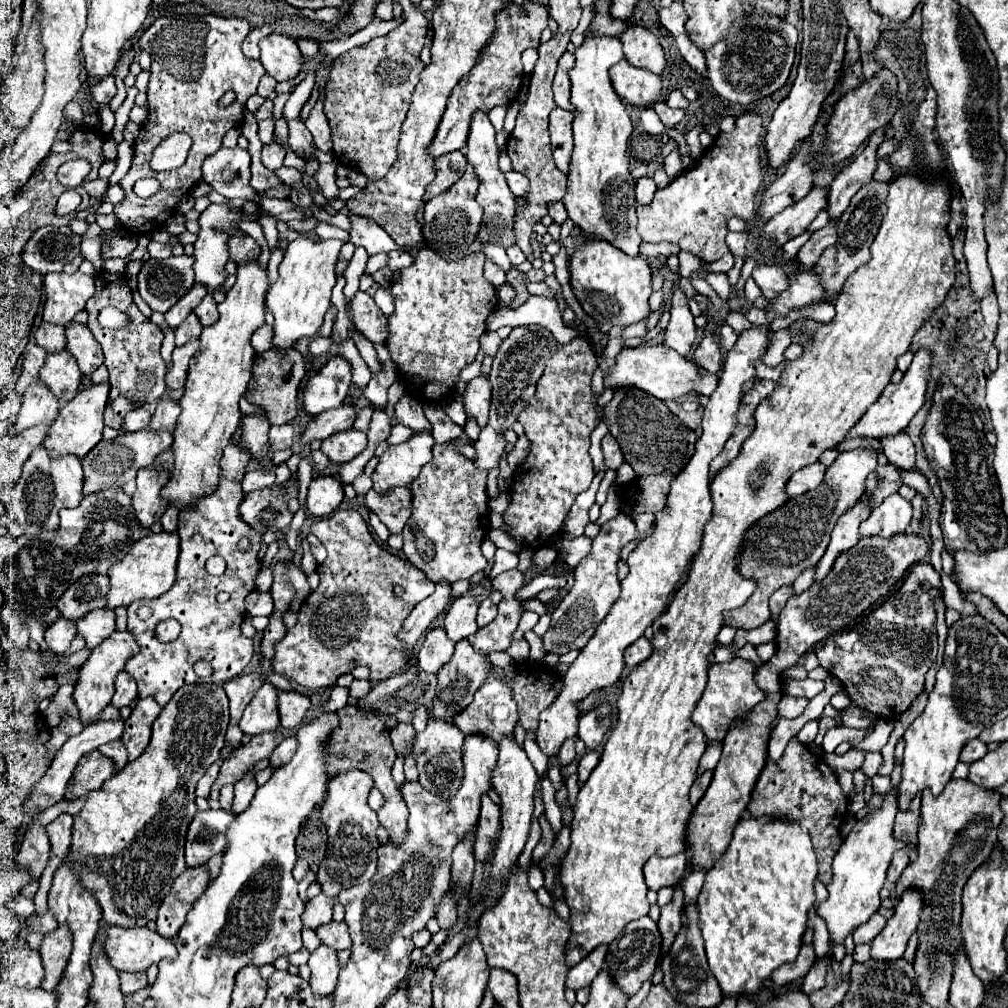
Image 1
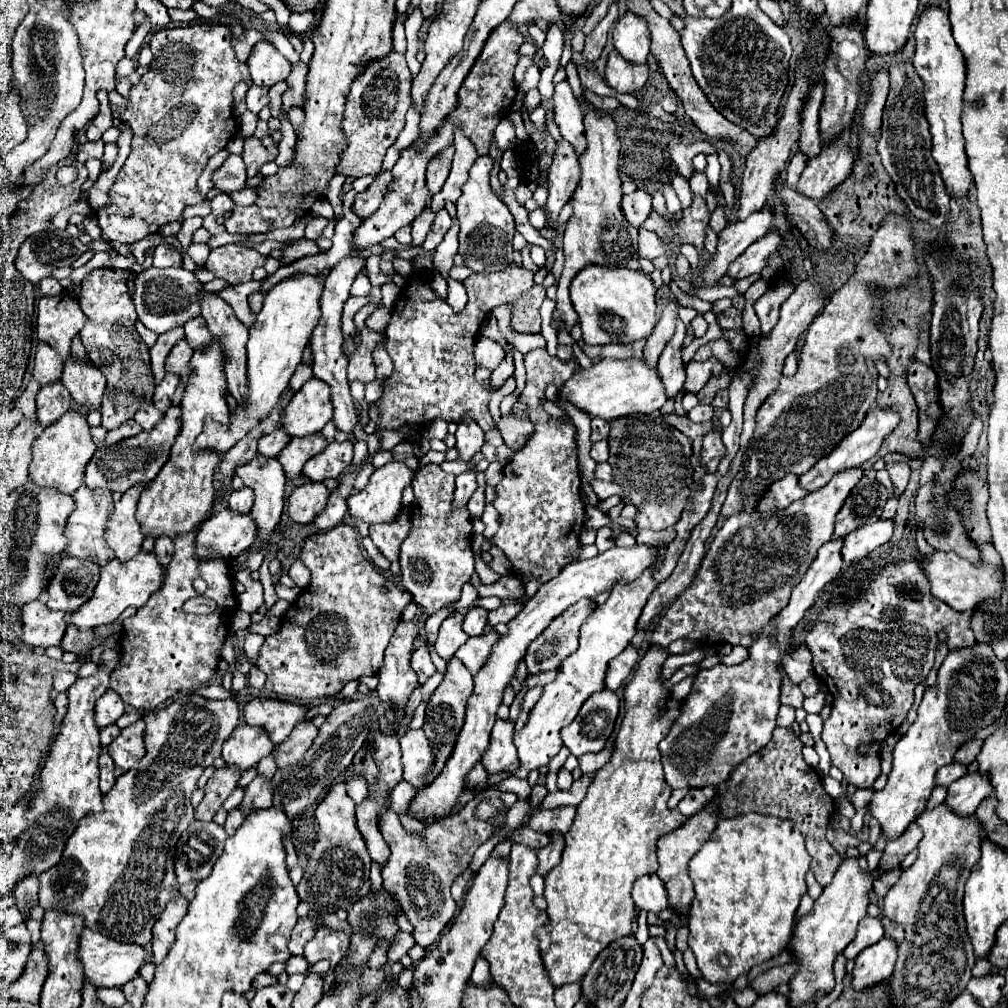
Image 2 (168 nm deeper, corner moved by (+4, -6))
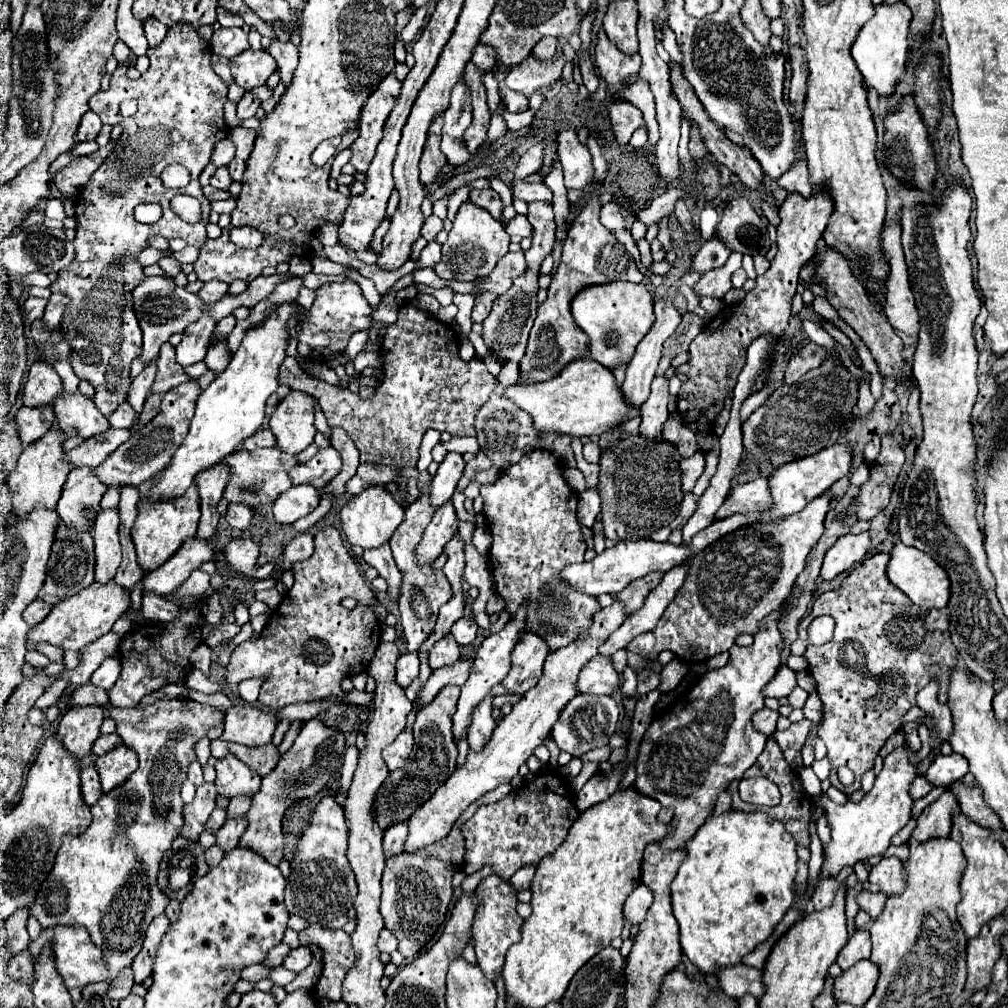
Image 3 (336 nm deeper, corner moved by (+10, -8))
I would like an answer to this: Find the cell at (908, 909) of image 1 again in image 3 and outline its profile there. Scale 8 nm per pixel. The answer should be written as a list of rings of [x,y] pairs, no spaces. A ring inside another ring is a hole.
[[[859,960],[855,966],[845,970],[835,978],[833,996],[837,1002],[849,1002],[855,1006],[863,1006],[877,984],[879,968],[871,960]]]

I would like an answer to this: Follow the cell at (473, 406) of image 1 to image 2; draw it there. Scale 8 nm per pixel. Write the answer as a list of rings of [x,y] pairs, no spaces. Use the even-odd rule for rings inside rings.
[[[465,414],[465,418],[461,418],[455,438],[457,438],[457,450],[459,450],[459,458],[469,462],[473,458],[475,452],[481,450],[483,442],[485,442],[485,432],[481,430],[481,426],[477,426],[477,422],[473,422],[473,418],[469,414]]]

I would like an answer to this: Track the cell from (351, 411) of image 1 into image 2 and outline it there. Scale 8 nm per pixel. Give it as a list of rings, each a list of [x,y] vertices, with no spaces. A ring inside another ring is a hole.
[[[313,434],[309,438],[291,438],[291,442],[281,450],[279,462],[285,470],[287,478],[297,478],[309,458],[323,452],[327,446],[327,438],[323,434]]]

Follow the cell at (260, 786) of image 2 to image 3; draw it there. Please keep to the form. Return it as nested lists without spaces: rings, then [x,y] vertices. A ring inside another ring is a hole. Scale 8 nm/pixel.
[[[239,818],[239,820],[227,820],[219,832],[217,832],[217,846],[223,852],[229,852],[231,848],[235,848],[239,844],[239,838],[243,834],[243,830],[247,828],[247,820]]]

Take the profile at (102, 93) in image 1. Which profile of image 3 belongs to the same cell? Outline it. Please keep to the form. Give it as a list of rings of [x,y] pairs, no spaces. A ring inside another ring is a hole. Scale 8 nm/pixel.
[[[85,112],[83,114],[83,118],[81,118],[81,122],[79,122],[79,128],[77,128],[77,134],[75,134],[75,138],[79,140],[79,142],[83,142],[83,140],[95,140],[97,138],[97,134],[99,134],[99,130],[101,130],[101,120],[99,120],[99,116],[95,114],[95,112]]]

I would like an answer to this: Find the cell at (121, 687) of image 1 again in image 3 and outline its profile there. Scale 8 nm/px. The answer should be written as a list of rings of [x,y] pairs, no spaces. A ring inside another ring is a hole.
[[[79,706],[67,710],[57,728],[57,740],[63,748],[83,760],[91,754],[93,742],[99,738],[99,728],[105,718],[105,710],[101,706]]]

